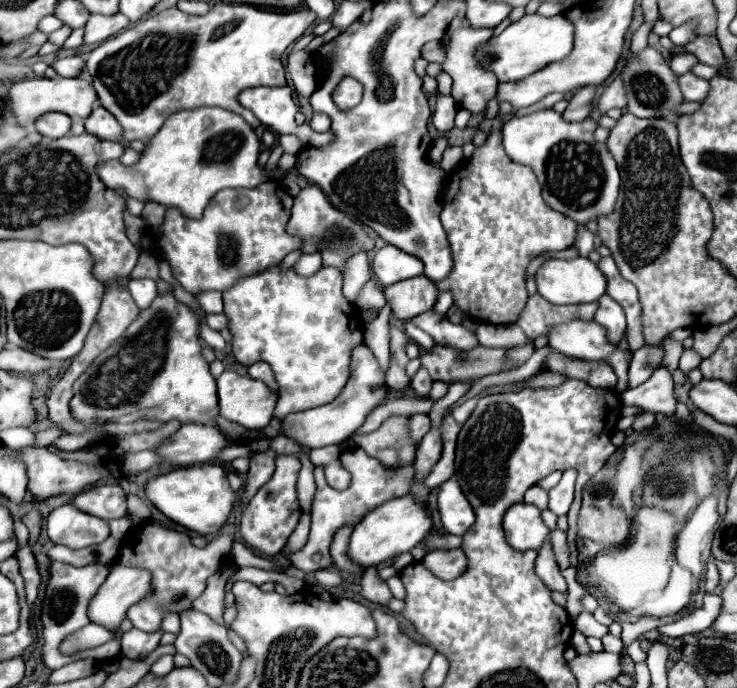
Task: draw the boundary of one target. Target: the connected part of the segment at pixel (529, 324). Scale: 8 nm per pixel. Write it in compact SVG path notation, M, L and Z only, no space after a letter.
M536 293L528 299L516 325L526 333L526 337L534 339L538 335L546 335L548 325L556 325L560 321L570 321L570 319L592 319L596 309L598 309L598 303L552 305Z

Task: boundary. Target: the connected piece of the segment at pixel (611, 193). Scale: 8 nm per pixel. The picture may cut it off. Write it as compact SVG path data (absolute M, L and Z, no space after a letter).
M554 109L536 111L526 117L512 117L502 127L502 143L508 157L516 163L530 165L542 187L544 201L580 225L610 215L620 187L618 165L608 147L594 139L596 127L598 123L592 117L580 123L570 123Z

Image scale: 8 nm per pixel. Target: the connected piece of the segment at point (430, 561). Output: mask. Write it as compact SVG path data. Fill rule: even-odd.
M432 549L422 563L440 579L454 579L466 571L466 555L462 549Z

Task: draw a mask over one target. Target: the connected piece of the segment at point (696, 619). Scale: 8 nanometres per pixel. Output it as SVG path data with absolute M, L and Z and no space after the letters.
M706 595L704 605L700 609L688 613L686 617L678 619L676 623L668 623L668 625L658 627L658 633L664 637L684 637L684 635L700 633L714 623L718 613L720 613L720 597L718 595Z

